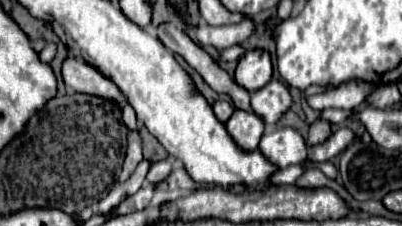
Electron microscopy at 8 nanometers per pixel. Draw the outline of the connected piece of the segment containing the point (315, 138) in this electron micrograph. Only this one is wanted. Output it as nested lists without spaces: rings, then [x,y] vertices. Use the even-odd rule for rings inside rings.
[[[316,120],[316,122],[312,122],[312,124],[308,126],[304,140],[306,140],[308,146],[316,146],[316,144],[322,144],[324,140],[328,140],[330,134],[332,134],[330,122],[326,122],[326,120]]]

